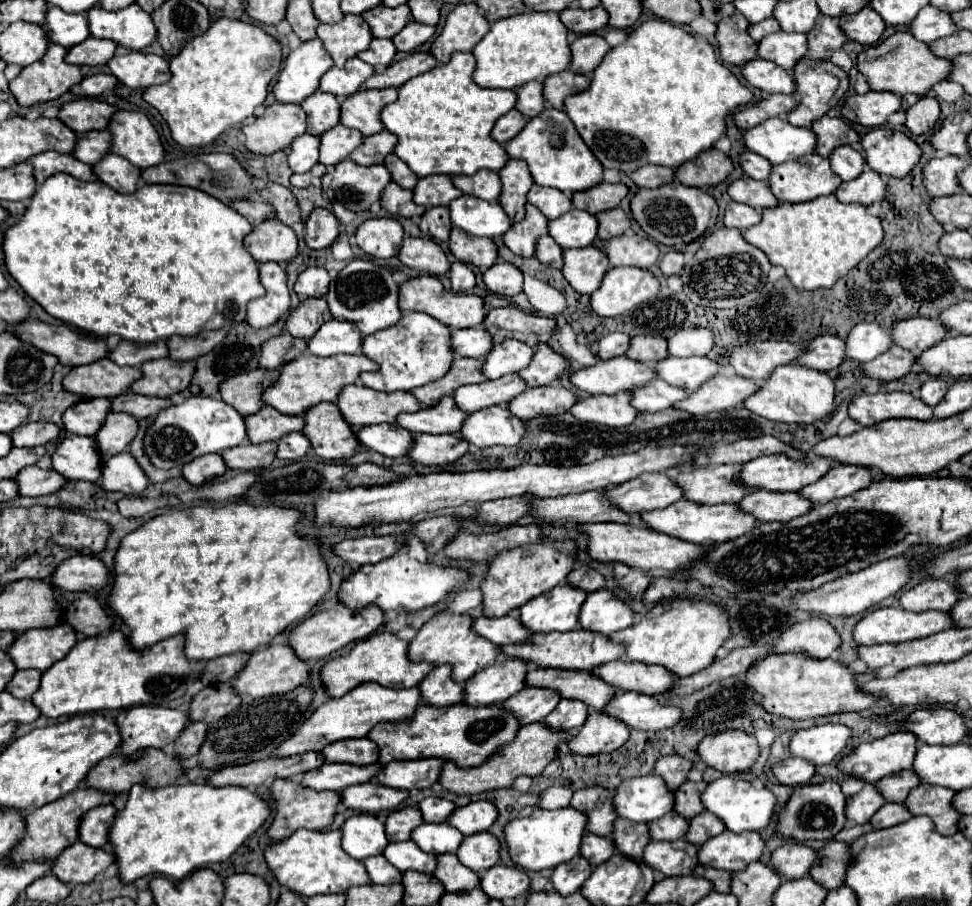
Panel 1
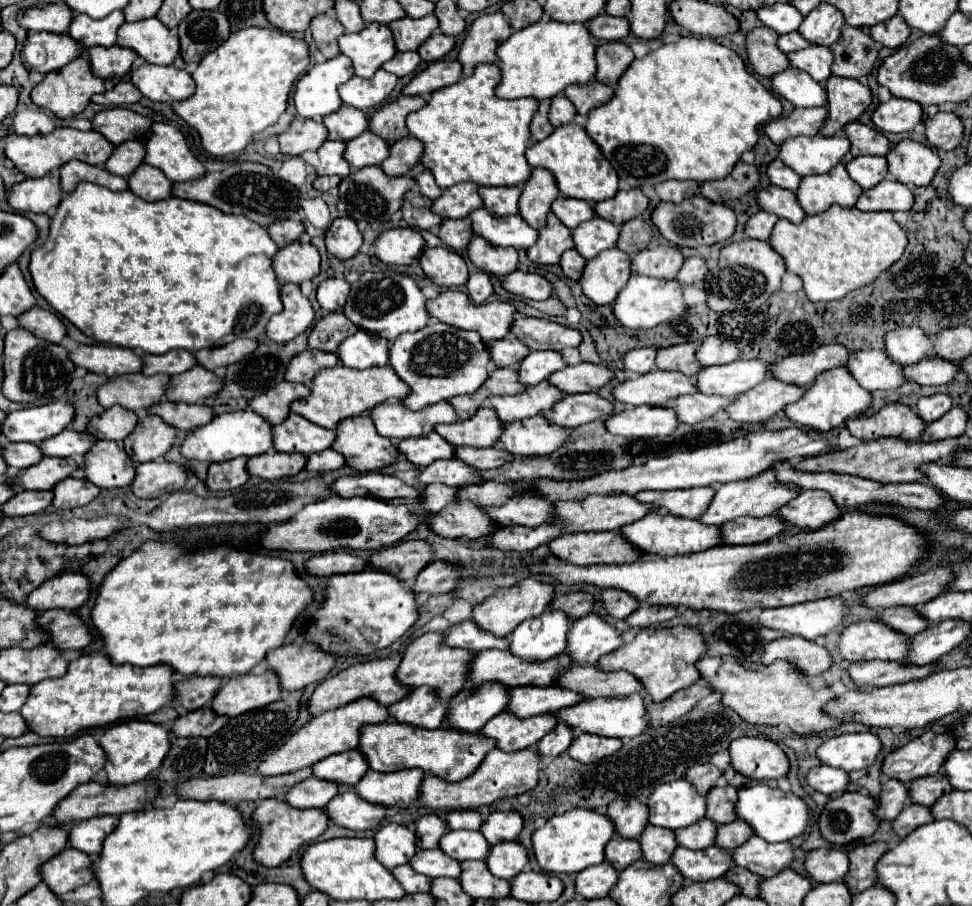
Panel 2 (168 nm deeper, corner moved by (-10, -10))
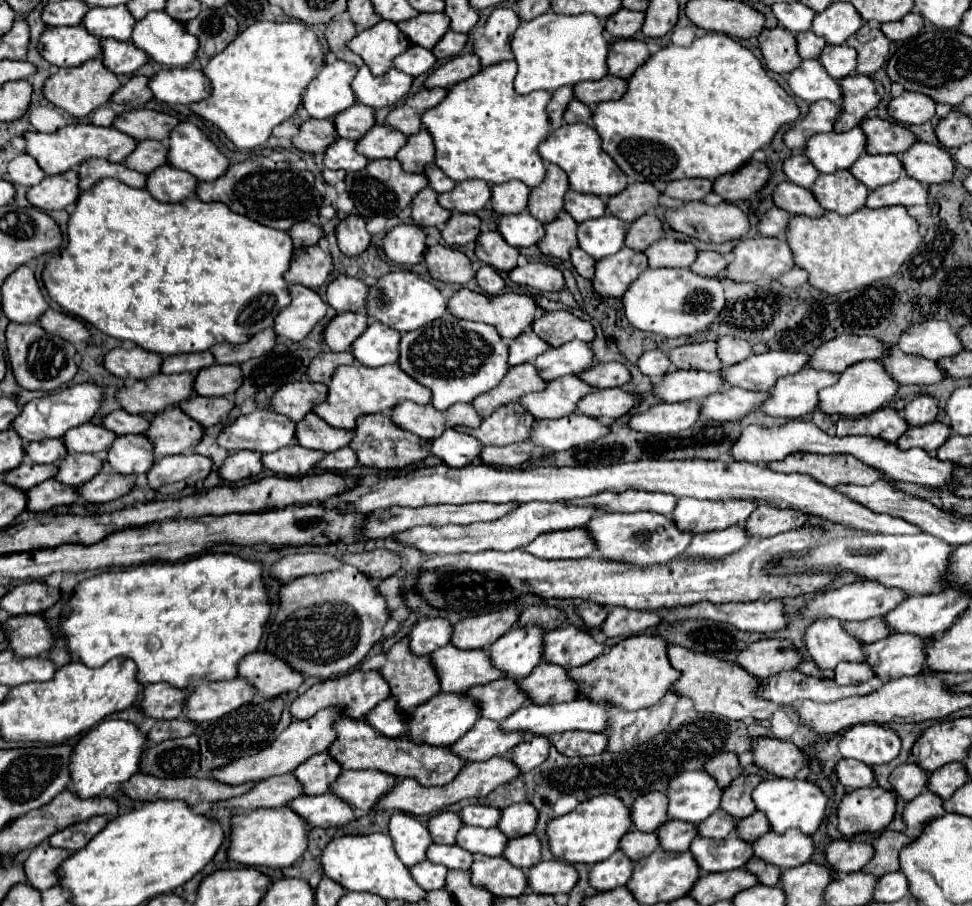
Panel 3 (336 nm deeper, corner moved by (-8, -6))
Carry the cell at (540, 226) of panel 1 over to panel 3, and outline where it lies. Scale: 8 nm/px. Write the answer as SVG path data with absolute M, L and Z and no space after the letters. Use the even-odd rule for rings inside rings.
M562 210L558 218L546 226L546 236L538 242L542 254L568 260L570 250L578 246L576 228L578 228L576 220L566 210Z

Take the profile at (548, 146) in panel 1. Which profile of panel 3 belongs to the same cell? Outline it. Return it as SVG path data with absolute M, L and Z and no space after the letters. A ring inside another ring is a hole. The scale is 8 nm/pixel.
M564 124L562 128L554 130L540 146L538 152L544 162L552 162L560 166L568 178L570 188L584 194L596 194L600 198L610 198L626 188L626 174L618 168L618 164L602 150L598 132L588 124Z

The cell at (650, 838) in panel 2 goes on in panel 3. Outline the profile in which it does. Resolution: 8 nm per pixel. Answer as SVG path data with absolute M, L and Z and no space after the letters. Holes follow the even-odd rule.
M670 820L658 830L660 846L668 852L686 852L690 842L698 836L696 824L686 824L682 820Z

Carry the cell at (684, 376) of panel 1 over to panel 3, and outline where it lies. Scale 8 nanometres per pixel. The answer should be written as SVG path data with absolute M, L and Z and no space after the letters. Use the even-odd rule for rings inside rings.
M770 350L766 354L754 354L742 364L734 364L722 372L730 386L746 390L770 390L778 378L790 376L806 368L810 362L808 354Z

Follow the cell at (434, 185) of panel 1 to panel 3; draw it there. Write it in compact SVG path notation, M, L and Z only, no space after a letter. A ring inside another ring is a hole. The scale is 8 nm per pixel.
M466 180L458 182L454 190L440 194L438 202L448 208L448 210L458 210L458 212L478 212L488 206L490 202L490 186L482 180Z

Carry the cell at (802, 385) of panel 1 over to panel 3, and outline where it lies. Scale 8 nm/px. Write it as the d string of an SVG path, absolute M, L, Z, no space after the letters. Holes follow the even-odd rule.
M864 360L858 362L846 372L842 372L842 380L830 388L822 388L820 392L820 410L826 414L842 414L842 416L866 416L876 410L880 410L884 404L888 404L898 390L898 382L884 370L884 366L878 360Z

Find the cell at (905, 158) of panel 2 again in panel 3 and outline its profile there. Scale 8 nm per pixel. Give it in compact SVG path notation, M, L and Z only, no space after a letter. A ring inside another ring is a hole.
M918 142L910 148L910 152L904 152L902 162L908 174L920 174L914 178L922 184L942 184L952 180L954 174L954 160L950 152L926 142Z

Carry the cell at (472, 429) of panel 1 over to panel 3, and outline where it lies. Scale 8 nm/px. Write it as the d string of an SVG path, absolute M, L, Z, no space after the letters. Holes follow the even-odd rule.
M578 412L574 416L564 416L558 420L536 420L532 442L558 452L596 442L606 434L610 434L608 424Z

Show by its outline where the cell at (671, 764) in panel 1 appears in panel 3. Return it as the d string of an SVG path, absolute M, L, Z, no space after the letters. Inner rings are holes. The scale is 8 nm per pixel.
M728 752L710 760L710 764L706 764L706 772L710 772L710 776L718 780L718 784L728 788L732 780L742 774L742 766L738 762L738 756L734 752Z

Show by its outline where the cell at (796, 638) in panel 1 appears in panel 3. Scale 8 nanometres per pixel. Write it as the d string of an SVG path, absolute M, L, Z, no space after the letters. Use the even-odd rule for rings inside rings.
M766 638L746 646L738 658L738 666L758 678L758 682L774 676L786 668L796 668L800 662L800 654L792 646L790 640L782 638Z

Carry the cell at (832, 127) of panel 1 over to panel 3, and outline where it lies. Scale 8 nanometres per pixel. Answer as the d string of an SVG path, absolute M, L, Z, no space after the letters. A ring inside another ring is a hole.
M866 118L860 128L866 132L866 152L870 154L900 154L916 142L916 136L906 126L890 120Z

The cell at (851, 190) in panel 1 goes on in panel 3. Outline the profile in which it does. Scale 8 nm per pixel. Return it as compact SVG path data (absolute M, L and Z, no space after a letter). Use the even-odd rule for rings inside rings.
M904 176L902 180L896 180L896 184L870 190L870 196L866 202L868 208L884 208L894 204L900 204L906 208L916 204L928 204L928 188L922 182L910 176Z

